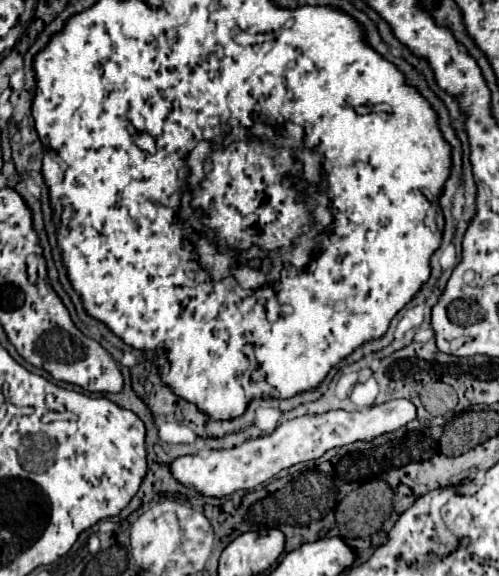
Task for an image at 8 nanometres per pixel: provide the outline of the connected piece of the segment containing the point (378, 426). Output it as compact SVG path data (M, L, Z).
M406 398L390 400L380 406L366 408L362 412L332 410L318 416L300 416L294 420L284 420L272 434L260 436L256 440L248 440L238 448L180 456L170 464L170 472L176 482L188 488L192 486L198 494L224 498L236 490L252 490L254 486L276 476L280 470L290 468L298 462L316 460L330 448L346 446L356 440L370 442L382 434L394 432L404 424L412 422L414 418L416 418L416 406Z

